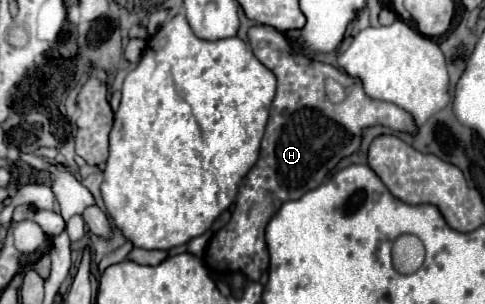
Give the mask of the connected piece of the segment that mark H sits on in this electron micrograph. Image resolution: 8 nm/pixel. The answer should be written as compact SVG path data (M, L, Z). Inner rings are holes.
M255 26L249 30L251 50L257 60L277 78L277 94L271 104L269 124L261 142L259 160L239 186L239 196L231 220L211 238L205 264L213 272L243 272L257 282L269 268L269 252L265 244L265 226L277 208L287 200L297 200L303 192L317 188L337 162L353 154L361 144L361 134L373 124L385 124L397 132L417 134L415 118L395 104L367 98L359 80L341 70L297 54L291 42L275 28ZM335 80L345 88L345 100L333 104L325 94L325 82Z

